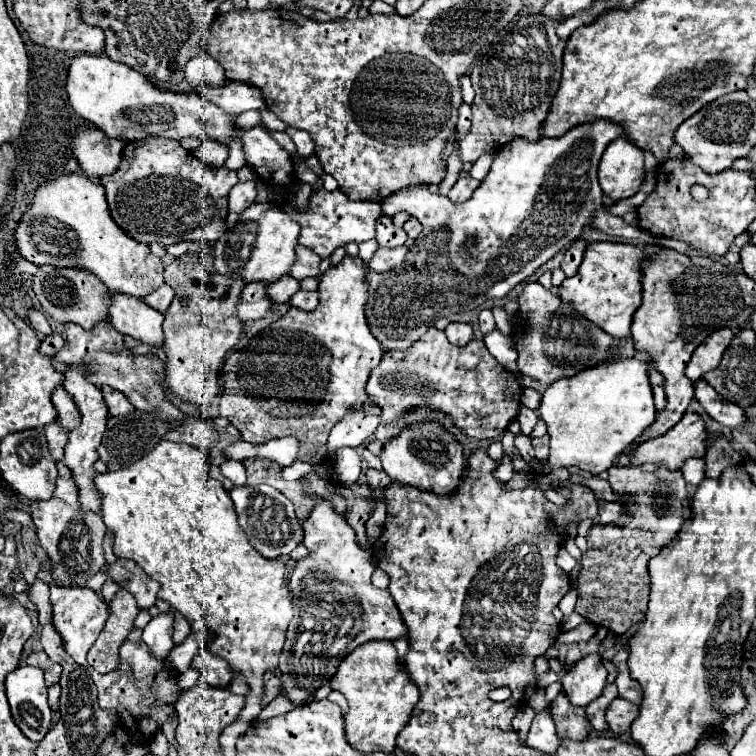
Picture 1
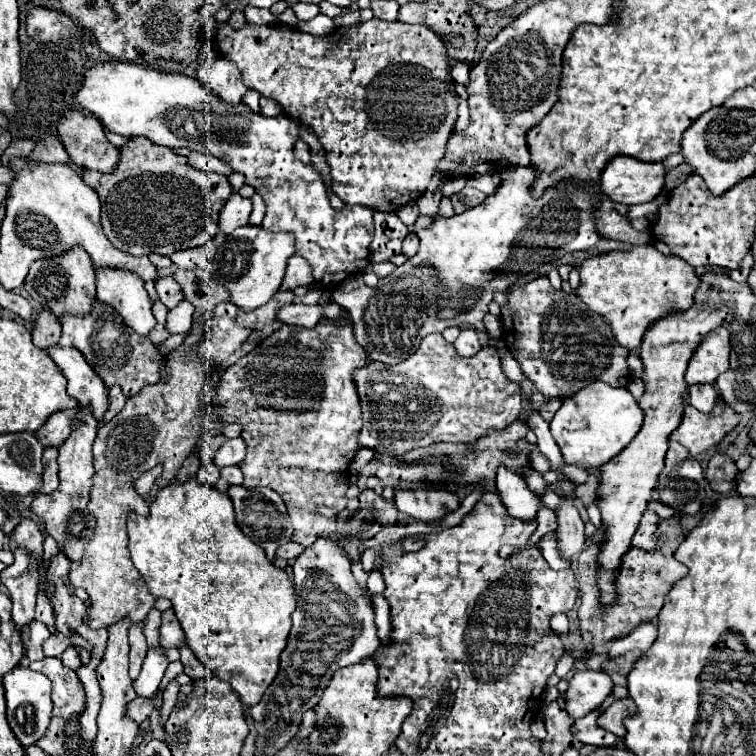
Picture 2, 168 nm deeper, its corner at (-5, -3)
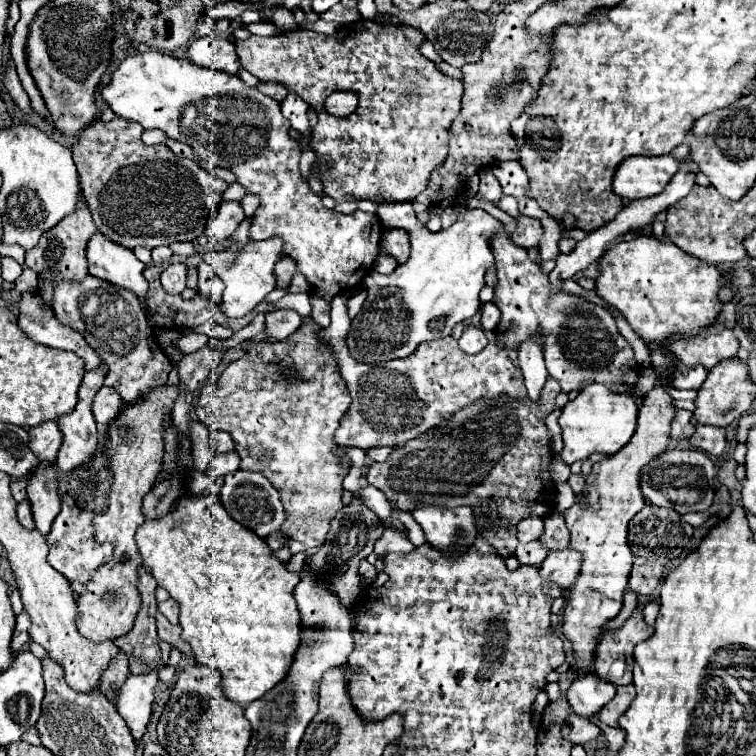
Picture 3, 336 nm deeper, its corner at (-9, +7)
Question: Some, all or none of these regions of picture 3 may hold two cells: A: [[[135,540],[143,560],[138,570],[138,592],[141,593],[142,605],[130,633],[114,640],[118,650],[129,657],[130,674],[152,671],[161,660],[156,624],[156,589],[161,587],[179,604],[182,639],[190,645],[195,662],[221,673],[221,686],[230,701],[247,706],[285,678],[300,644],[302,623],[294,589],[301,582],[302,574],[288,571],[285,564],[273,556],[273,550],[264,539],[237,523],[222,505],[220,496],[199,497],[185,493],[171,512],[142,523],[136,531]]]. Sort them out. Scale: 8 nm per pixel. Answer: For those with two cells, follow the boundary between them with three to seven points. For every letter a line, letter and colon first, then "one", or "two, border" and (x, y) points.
A: two, border (142, 566), (151, 576), (158, 586)

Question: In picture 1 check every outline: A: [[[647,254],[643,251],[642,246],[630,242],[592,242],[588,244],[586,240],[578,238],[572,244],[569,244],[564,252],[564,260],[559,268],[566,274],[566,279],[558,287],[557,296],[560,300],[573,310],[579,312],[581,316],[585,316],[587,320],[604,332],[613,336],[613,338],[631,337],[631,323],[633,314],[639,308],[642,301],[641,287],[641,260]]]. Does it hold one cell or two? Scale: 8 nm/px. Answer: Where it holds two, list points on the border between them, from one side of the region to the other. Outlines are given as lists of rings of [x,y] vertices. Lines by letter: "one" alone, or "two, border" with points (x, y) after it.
A: two, border (589, 245), (585, 249), (575, 273), (570, 277), (566, 277)

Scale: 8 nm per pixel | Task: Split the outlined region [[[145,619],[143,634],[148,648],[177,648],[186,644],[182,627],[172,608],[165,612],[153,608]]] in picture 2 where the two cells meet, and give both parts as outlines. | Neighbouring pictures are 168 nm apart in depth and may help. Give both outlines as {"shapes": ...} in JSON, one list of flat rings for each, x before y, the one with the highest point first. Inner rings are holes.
{"shapes":[[[151,609,151,611,145,617,144,621,144,635,147,640,148,648,158,648,161,649,162,644,160,643,160,627,162,621,162,612,158,609]],[[172,608,162,612,162,621,160,627,160,643,162,648,177,648,186,644,184,633]]]}

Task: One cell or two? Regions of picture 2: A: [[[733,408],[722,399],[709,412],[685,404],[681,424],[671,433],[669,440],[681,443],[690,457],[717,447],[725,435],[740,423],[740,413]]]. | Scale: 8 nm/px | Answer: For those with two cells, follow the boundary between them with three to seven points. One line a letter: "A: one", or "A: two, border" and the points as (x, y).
A: one

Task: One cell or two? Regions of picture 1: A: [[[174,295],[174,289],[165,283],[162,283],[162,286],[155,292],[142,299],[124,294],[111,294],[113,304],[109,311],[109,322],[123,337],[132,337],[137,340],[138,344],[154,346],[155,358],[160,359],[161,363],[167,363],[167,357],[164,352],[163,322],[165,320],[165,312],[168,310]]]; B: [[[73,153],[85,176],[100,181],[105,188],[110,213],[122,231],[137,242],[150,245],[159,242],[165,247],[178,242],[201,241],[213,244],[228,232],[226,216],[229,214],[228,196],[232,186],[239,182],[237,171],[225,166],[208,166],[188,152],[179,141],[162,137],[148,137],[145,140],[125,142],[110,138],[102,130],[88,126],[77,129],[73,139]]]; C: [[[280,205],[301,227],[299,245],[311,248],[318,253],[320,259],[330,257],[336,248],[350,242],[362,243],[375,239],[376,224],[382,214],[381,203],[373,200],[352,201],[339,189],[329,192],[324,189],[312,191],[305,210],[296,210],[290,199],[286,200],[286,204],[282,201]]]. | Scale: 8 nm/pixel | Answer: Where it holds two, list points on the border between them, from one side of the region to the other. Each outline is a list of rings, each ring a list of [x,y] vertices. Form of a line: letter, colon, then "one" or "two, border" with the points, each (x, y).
A: two, border (142, 299), (150, 307), (164, 314)
B: two, border (126, 142), (119, 166), (112, 173), (104, 175), (99, 180)
C: one

